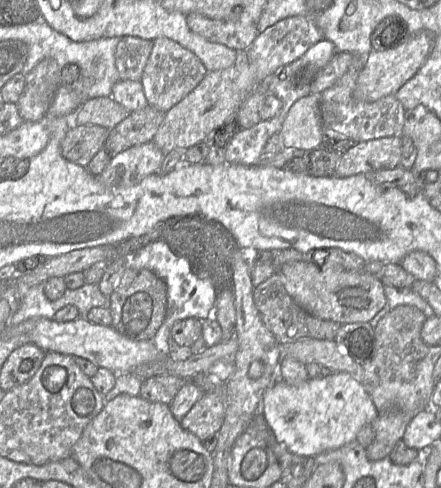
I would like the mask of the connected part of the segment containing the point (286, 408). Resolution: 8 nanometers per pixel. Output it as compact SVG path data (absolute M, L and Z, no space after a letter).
M344 372L309 378L298 385L274 381L264 391L262 403L263 416L277 441L288 451L304 457L314 457L356 441L358 432L379 415L362 383Z

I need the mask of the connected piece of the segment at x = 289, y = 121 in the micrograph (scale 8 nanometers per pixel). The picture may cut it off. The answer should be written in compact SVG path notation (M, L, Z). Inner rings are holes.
M319 94L298 99L290 108L278 133L285 148L313 151L321 147L325 133Z

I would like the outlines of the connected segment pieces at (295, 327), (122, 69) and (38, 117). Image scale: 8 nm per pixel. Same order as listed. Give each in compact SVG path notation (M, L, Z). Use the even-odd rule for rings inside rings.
M278 272L253 288L253 300L263 323L280 346L305 338L335 340L341 326L338 322L320 319L307 313L288 294L283 284L283 277Z
M121 37L115 50L115 65L120 80L140 81L152 48L151 40Z
M47 58L39 62L26 75L24 90L16 103L23 120L42 121L60 84L61 68L57 61Z

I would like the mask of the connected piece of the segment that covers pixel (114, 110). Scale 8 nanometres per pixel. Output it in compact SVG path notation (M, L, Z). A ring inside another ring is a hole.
M110 97L87 99L73 113L72 126L98 125L112 130L122 122L129 111Z

